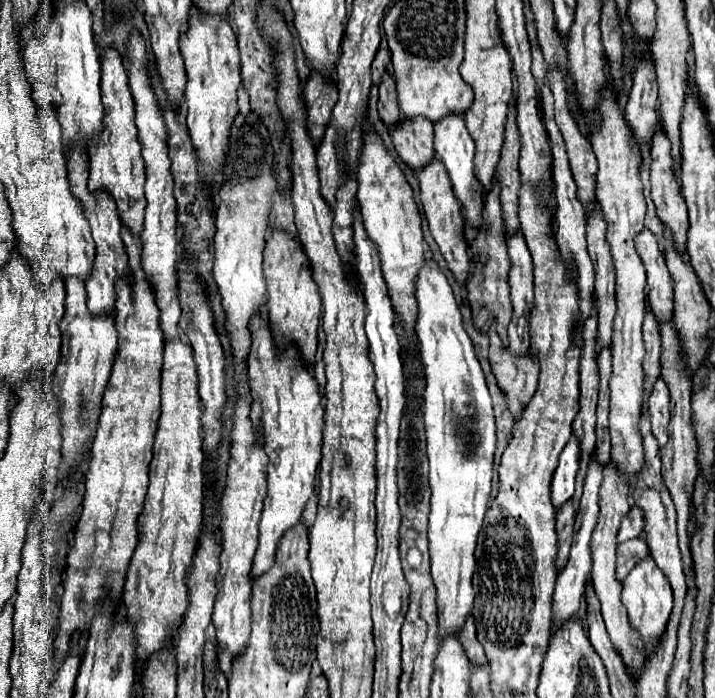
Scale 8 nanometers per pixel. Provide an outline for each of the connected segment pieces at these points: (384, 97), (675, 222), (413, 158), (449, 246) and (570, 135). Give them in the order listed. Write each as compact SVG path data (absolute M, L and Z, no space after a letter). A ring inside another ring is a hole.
M389 71L383 73L381 83L379 83L379 117L387 127L395 125L401 119L401 109L397 103L397 93L395 93L395 81Z
M657 121L657 127L655 127L653 139L651 139L651 159L653 159L653 163L651 163L651 197L655 201L657 215L671 229L673 241L677 245L677 249L685 251L687 229L689 229L689 223L687 223L687 205L685 205L685 199L681 195L681 185L679 185L679 181L675 181L677 177L673 173L675 161L673 161L673 155L671 155L671 143L669 143L667 135L663 133L661 121Z
M403 117L389 133L397 153L409 167L419 169L435 157L433 123L425 117Z
M433 159L421 173L419 173L419 183L421 183L421 203L429 221L431 235L435 237L445 261L449 263L449 269L453 271L455 279L463 283L469 275L469 255L467 255L467 243L463 241L463 213L459 201L455 201L455 193L451 189L451 179L447 177L447 169L443 167L443 161Z
M553 71L547 75L547 83L555 95L555 121L563 133L569 163L575 175L575 181L579 185L579 199L583 201L585 213L589 213L591 203L595 201L595 173L597 173L597 161L595 153L591 149L591 143L587 137L583 137L569 113L567 107L567 93L565 83L561 79L561 73Z

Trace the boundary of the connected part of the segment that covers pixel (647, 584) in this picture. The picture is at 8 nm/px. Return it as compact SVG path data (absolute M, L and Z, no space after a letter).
M651 557L639 561L635 565L635 569L623 579L623 593L621 593L621 601L627 607L629 613L629 623L631 627L639 633L639 637L643 639L643 651L645 651L645 661L651 659L651 655L659 649L661 645L661 637L665 633L667 627L667 619L671 615L673 609L673 593L669 587L667 577L663 575L663 571L655 565L655 561Z

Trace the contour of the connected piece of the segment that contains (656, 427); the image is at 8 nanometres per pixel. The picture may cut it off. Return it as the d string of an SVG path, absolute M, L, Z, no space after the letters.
M659 379L649 395L649 415L651 415L651 431L659 443L659 447L663 449L669 441L669 421L671 421L671 413L669 413L669 387L663 379Z

